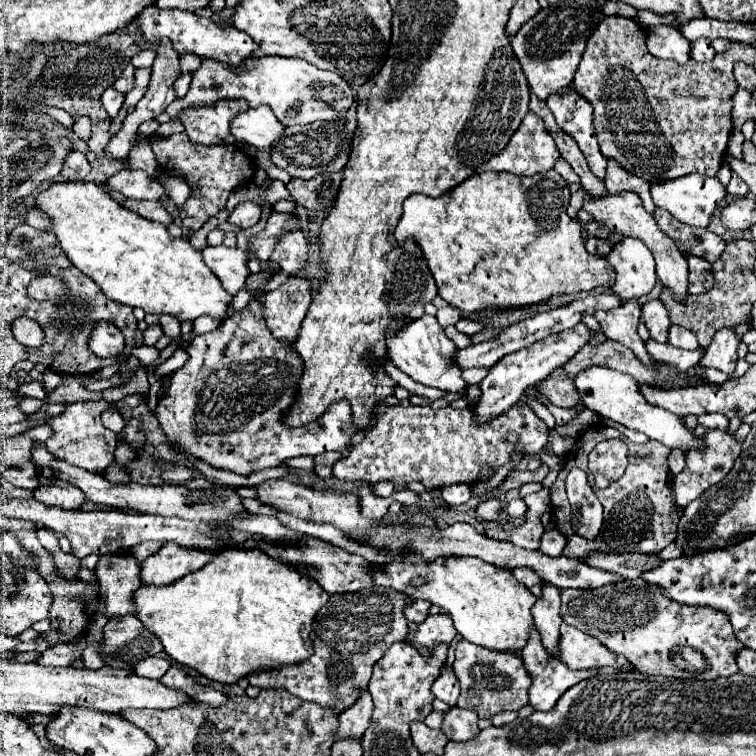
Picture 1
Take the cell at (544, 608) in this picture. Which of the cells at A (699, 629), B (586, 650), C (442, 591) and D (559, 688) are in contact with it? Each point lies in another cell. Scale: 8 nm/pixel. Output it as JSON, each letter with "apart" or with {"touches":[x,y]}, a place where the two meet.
{"A":{"touches":[560,605]},"B":{"touches":[558,639]},"C":{"touches":[532,613]},"D":{"touches":[542,643]}}

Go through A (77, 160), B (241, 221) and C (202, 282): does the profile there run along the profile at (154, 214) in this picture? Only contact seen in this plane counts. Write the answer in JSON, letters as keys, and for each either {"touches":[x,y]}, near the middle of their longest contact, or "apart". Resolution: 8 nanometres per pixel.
{"A":"apart","B":"apart","C":{"touches":[144,216]}}

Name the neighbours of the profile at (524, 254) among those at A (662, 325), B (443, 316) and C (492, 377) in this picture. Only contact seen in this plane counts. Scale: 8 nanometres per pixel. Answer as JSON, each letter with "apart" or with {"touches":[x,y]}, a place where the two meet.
{"A":"apart","B":{"touches":[457,308]},"C":"apart"}

